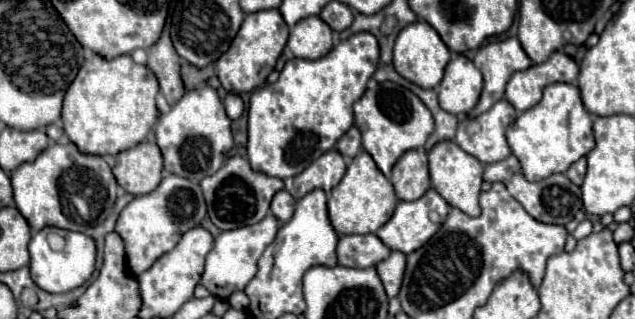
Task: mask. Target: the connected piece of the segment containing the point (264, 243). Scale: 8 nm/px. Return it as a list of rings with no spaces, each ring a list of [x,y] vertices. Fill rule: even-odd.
[[[268,213],[256,225],[240,227],[234,231],[222,231],[214,241],[214,247],[206,255],[206,269],[202,273],[200,285],[204,285],[214,297],[218,297],[222,301],[226,301],[234,291],[242,291],[250,283],[250,279],[256,275],[256,271],[258,271],[256,263],[258,263],[262,251],[274,241],[278,227],[280,227],[278,219],[272,213]]]

